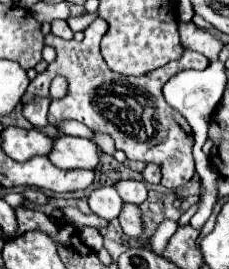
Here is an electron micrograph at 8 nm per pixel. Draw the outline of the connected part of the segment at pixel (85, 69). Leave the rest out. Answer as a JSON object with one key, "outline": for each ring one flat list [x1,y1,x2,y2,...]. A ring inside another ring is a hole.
{"outline":[[95,19,89,27,87,27,87,35,83,41,65,41,59,39,55,35,47,35,45,43,53,45,57,49,57,59,53,63,49,63,49,67,39,73,27,89,27,95,23,97,23,103,35,99,35,97,47,97,49,95,49,85,57,75,67,77,69,81,69,93,65,99,53,99,51,107,49,107,49,123,57,125,63,119,75,119,85,123,89,129,99,131,99,133,109,133,115,139,115,145,119,151,123,151,127,155,127,159,131,161,145,161,145,163,161,163,163,169,163,187,167,189,179,189,183,187,179,181,179,169,175,169,175,163,185,163,185,177,191,177,191,173,187,173,187,163,183,159,189,159,191,155,185,151,189,147,189,139,177,145,177,141,173,139,175,131,179,131,183,135,183,129,173,127,173,119,183,119,177,111,173,111,165,99,163,99,163,85,177,75,183,69,205,69,209,65,209,59,197,51,185,51,181,59,171,61,167,67,161,67,159,71,151,71,143,77,125,77,119,75,115,71,111,71,105,63,105,59,101,57,99,51,99,43,103,39,103,35,107,33,107,23,103,23,103,19],[159,131,167,131,167,137,157,143,155,137]]}

